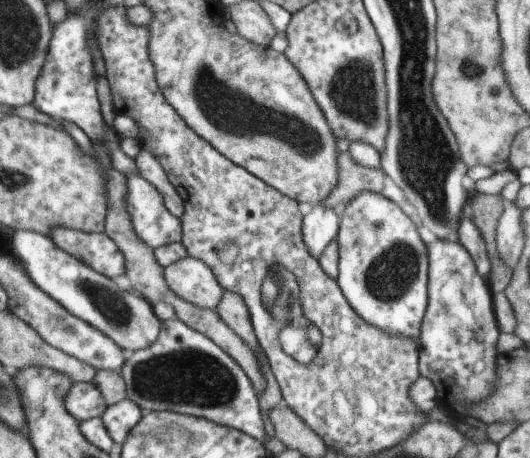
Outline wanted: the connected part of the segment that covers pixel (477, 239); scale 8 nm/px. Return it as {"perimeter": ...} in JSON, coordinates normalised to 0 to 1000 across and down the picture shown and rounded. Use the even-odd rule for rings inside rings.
{"perimeter":[[[885,469],[881,474],[868,474],[866,507],[862,513],[862,526],[892,566],[902,600],[911,609],[919,607],[925,592],[925,572],[917,557],[915,524],[891,487]]]}

